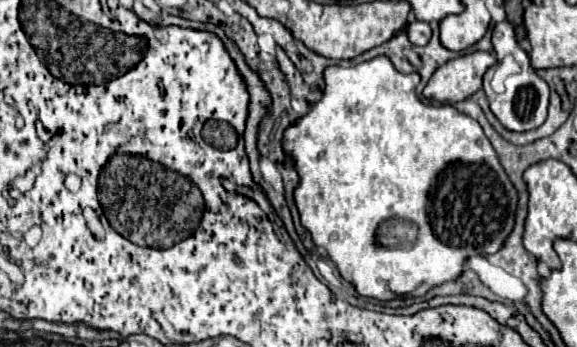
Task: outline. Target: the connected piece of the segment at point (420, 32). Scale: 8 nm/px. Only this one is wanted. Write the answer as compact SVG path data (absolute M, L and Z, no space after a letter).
M414 20L408 24L408 38L414 46L426 46L428 40L432 36L432 30L426 22L420 22L420 20Z

